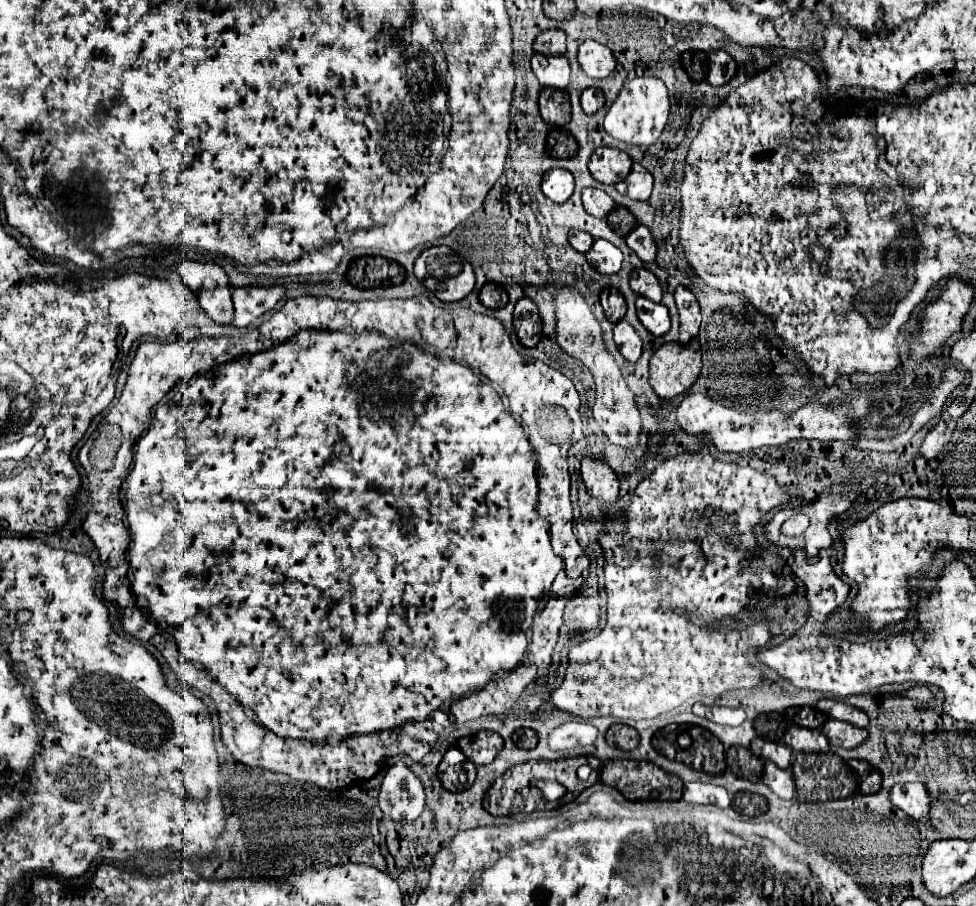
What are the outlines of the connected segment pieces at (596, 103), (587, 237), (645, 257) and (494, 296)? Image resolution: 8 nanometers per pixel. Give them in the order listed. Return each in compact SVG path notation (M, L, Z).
M585 88L581 94L581 106L585 110L585 114L593 114L603 106L605 98L603 92L599 88Z
M577 230L577 232L573 232L573 234L569 236L569 244L571 244L577 252L587 252L587 250L591 248L591 244L593 244L593 238L591 238L591 234Z
M637 226L627 238L625 238L627 246L643 260L643 262L653 262L657 256L657 244L653 240L651 230L647 230L647 226Z
M487 282L487 284L481 288L479 298L481 298L481 304L483 304L485 308L503 308L503 306L507 304L507 300L509 300L505 288L499 286L499 284L493 284L493 282Z

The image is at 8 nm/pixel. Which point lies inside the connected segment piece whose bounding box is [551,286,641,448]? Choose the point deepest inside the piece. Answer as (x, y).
(578, 333)

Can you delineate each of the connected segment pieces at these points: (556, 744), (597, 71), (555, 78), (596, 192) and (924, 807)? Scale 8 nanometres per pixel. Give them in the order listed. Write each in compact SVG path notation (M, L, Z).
M567 722L549 734L549 748L551 750L569 750L575 746L593 744L595 738L597 738L597 728L593 724Z
M585 40L579 48L579 64L587 76L607 78L615 70L617 60L607 46L595 40Z
M533 54L531 68L541 86L557 86L559 90L565 90L569 84L569 62L565 56Z
M585 188L583 190L583 206L591 216L605 218L615 208L615 200L599 188Z
M921 782L895 784L891 790L891 802L915 820L927 816L931 808L929 792Z

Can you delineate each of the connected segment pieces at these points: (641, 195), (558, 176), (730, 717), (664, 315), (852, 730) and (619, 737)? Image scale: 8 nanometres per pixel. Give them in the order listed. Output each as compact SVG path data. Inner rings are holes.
M633 164L629 176L621 182L615 184L619 194L625 194L633 200L647 200L651 196L651 188L653 188L653 176L641 166L641 164Z
M565 168L547 170L543 176L543 182L541 182L543 194L557 204L563 204L569 200L569 196L573 194L573 186L575 186L573 174Z
M711 708L711 720L719 724L729 724L729 726L739 726L745 722L745 712L741 708Z
M637 298L637 316L653 336L663 336L669 332L667 306L657 304L657 302L649 302L647 298Z
M827 720L821 726L821 730L823 734L827 734L831 746L843 746L843 748L855 748L861 742L865 742L869 736L865 728L859 728L849 722L841 722L841 720Z
M613 724L609 730L607 730L607 744L613 746L613 748L619 748L619 750L633 750L639 742L639 736L637 736L637 730L633 730L631 726L625 726L625 724Z

